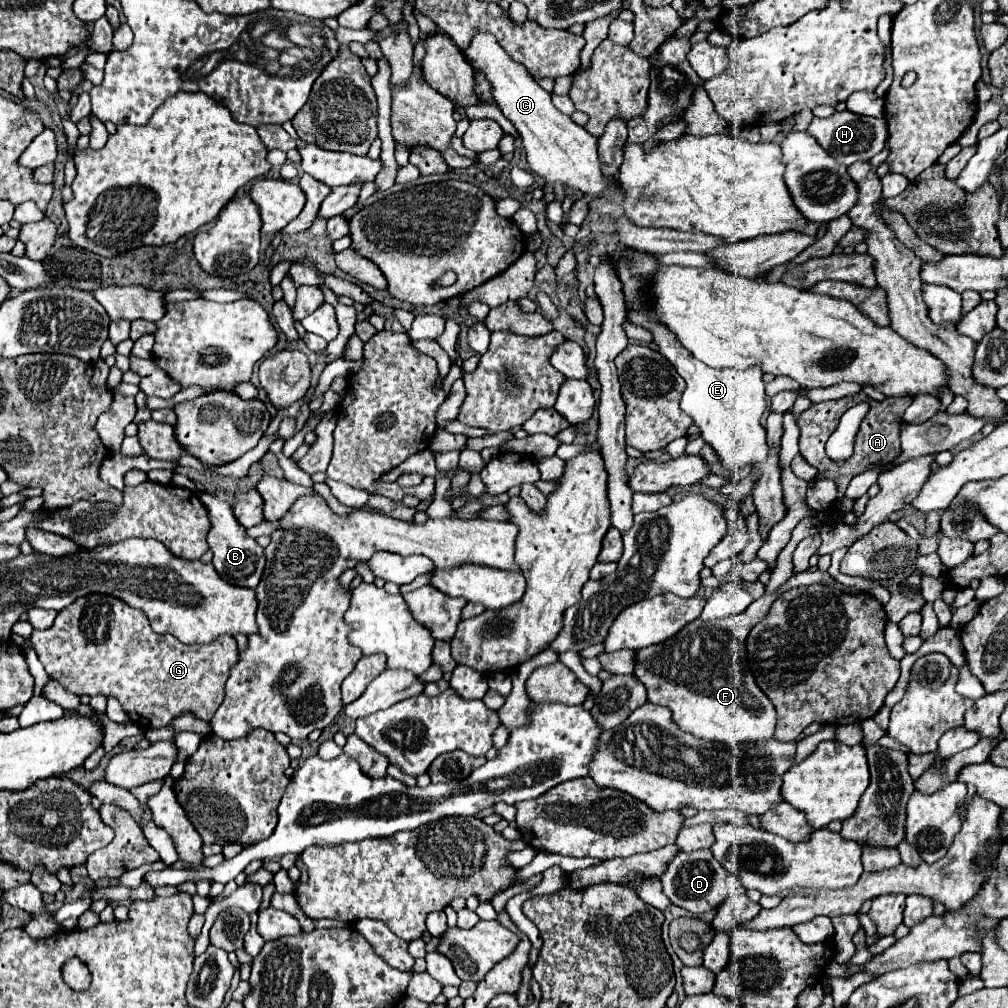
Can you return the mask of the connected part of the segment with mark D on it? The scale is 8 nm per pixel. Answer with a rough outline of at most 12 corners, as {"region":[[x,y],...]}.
{"region":[[709,849],[679,853],[661,877],[673,905],[697,917],[729,895]]}

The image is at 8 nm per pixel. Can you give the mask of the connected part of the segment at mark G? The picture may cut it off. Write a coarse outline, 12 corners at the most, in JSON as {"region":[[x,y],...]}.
{"region":[[109,595],[59,611],[31,643],[75,695],[129,721],[209,721],[233,637],[185,645]]}

